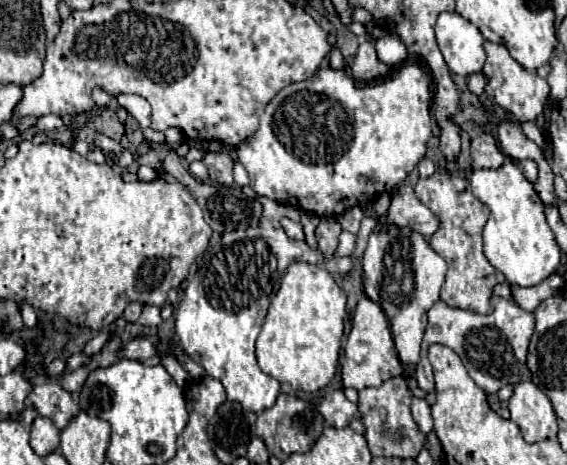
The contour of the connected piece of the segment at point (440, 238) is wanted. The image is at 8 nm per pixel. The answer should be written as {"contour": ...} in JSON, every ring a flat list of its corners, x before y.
{"contour":[[437,171,431,177,419,179,415,185,415,195,441,221,439,231,429,239,431,247,449,265,445,285,441,289,441,299,451,307,459,307,475,313,489,313,491,311,489,299,493,295,493,287,497,283,505,283,505,275,497,271,483,253,483,227,489,219,487,207,471,193,465,175,449,173,449,171]]}

